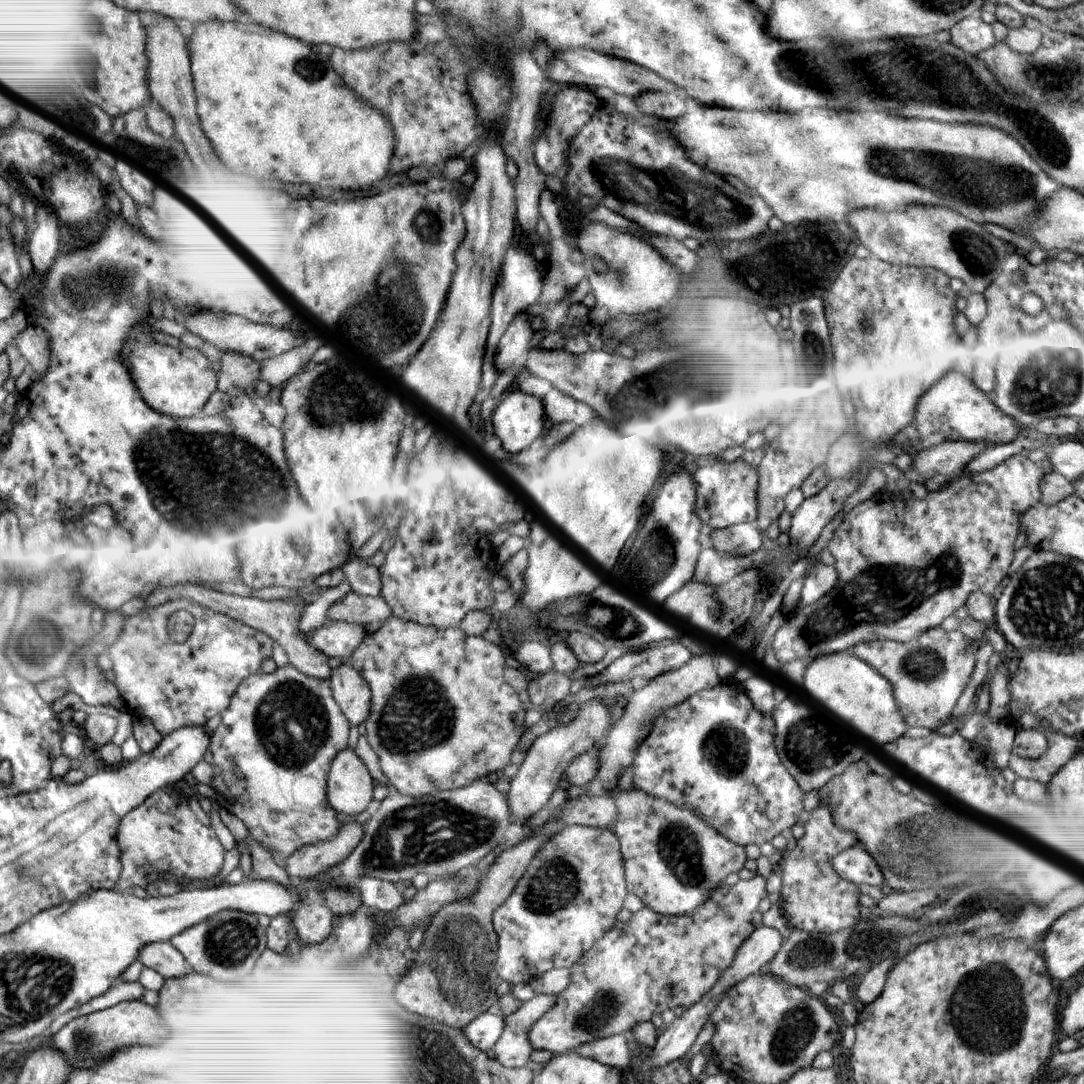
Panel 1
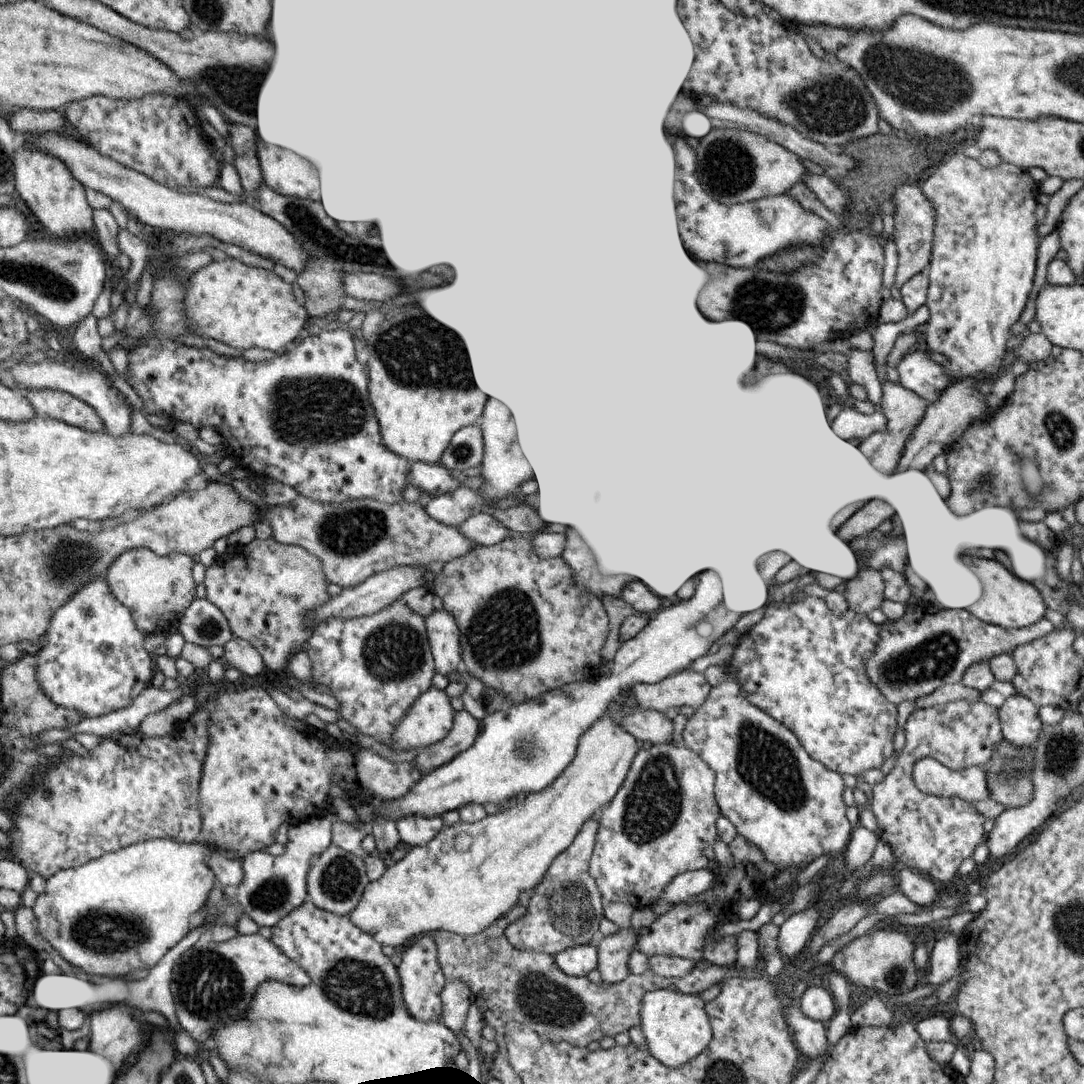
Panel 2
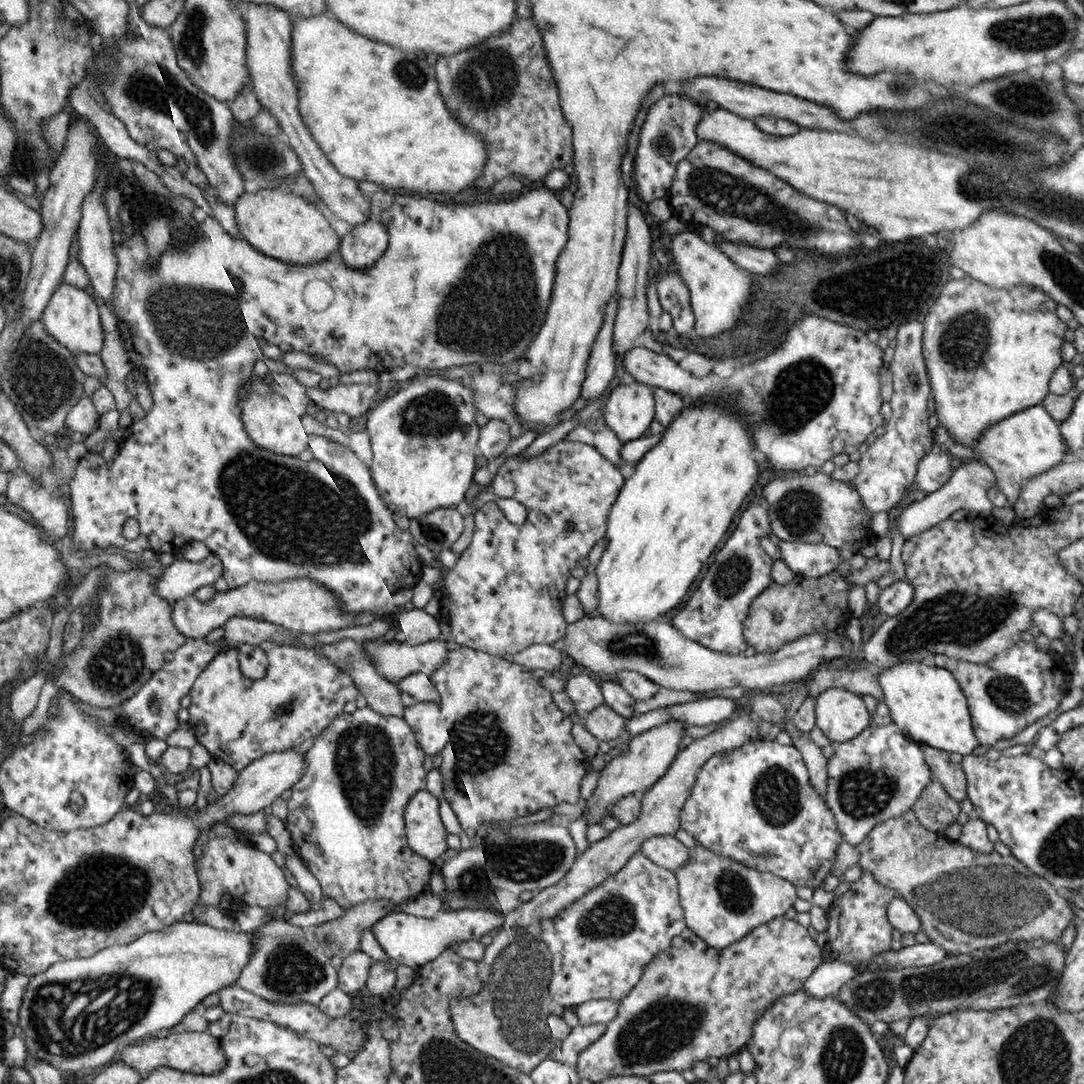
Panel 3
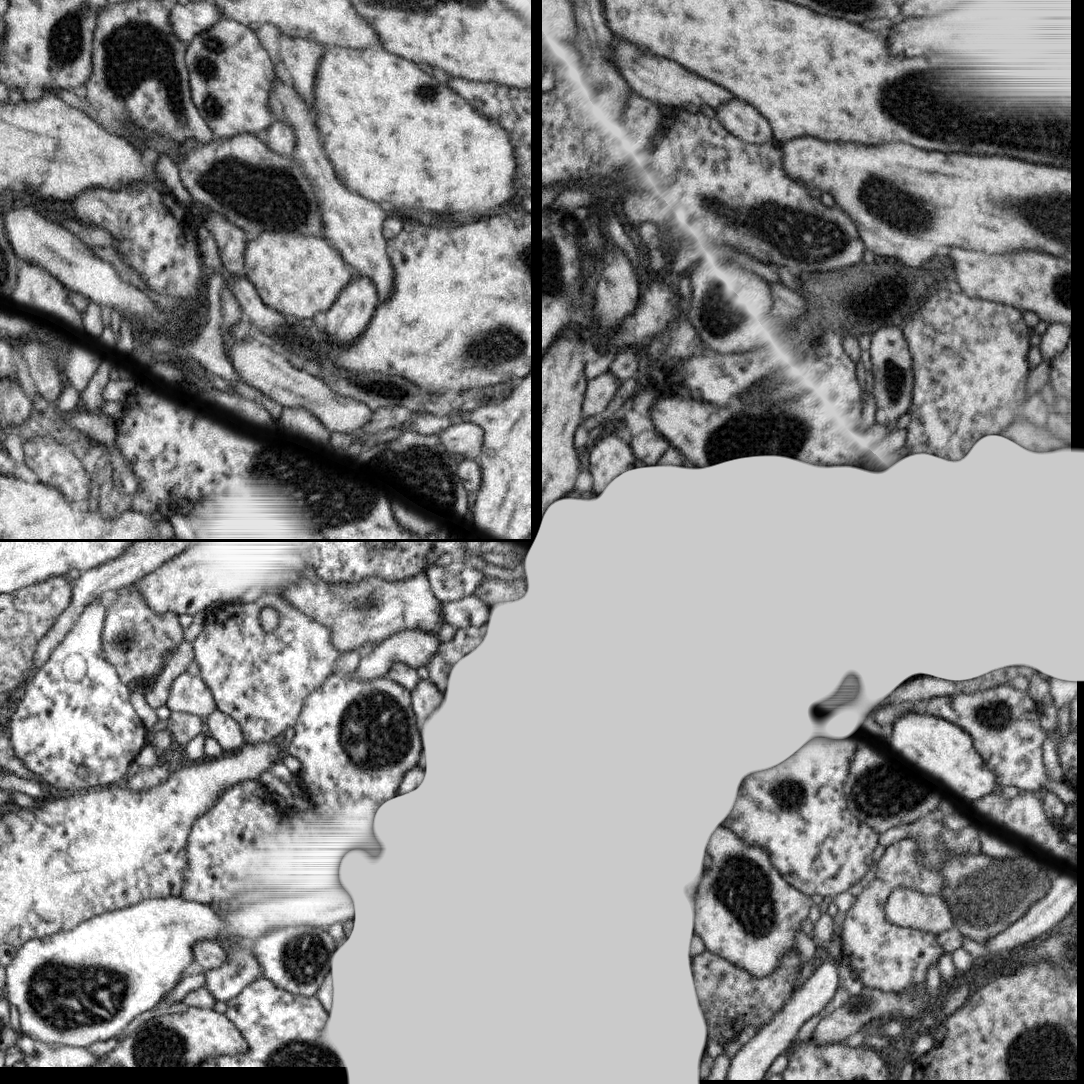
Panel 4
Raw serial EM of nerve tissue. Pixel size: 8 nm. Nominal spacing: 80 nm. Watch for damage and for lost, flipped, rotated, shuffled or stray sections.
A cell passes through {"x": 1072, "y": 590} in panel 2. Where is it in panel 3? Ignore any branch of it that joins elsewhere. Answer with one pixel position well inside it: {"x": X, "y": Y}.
{"x": 1025, "y": 682}

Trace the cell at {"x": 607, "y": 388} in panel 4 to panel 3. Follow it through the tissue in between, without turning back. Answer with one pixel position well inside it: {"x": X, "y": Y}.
{"x": 632, "y": 318}

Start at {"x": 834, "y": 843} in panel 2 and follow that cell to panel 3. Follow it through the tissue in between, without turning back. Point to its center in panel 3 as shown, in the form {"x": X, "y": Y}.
{"x": 722, "y": 901}

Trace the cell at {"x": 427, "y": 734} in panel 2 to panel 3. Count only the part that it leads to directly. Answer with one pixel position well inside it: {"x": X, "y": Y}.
{"x": 424, "y": 833}

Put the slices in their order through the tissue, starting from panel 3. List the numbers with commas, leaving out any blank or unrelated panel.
3, 1, 4, 2

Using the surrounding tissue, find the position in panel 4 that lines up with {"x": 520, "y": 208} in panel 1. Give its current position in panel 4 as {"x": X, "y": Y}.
{"x": 621, "y": 243}

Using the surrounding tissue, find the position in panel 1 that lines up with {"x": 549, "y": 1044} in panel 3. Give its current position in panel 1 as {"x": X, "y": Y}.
{"x": 485, "y": 995}

